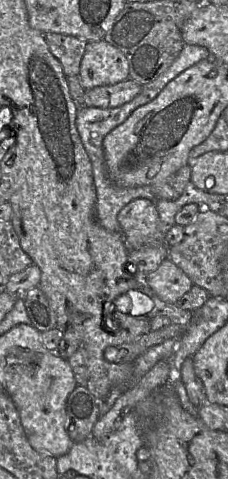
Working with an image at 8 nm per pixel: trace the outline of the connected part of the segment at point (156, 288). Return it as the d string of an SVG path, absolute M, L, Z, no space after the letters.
M166 258L158 268L145 276L144 283L161 300L167 303L177 303L193 286L193 282L185 272Z

